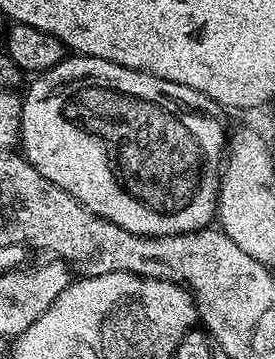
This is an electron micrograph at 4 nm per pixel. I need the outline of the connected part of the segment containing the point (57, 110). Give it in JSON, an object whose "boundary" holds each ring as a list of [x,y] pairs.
{"boundary":[[[82,55],[68,56],[51,69],[38,74],[31,86],[26,86],[27,93],[23,98],[23,136],[21,152],[27,162],[49,183],[61,187],[73,199],[77,199],[90,213],[96,213],[107,221],[112,221],[117,227],[135,233],[139,237],[173,237],[178,233],[198,233],[208,228],[216,220],[217,202],[219,199],[219,179],[221,166],[225,161],[225,150],[229,145],[228,130],[223,130],[223,121],[219,118],[220,106],[209,100],[201,91],[193,87],[185,87],[181,83],[166,81],[155,77],[152,73],[144,73],[142,69],[130,69],[105,59],[84,57]]]}

